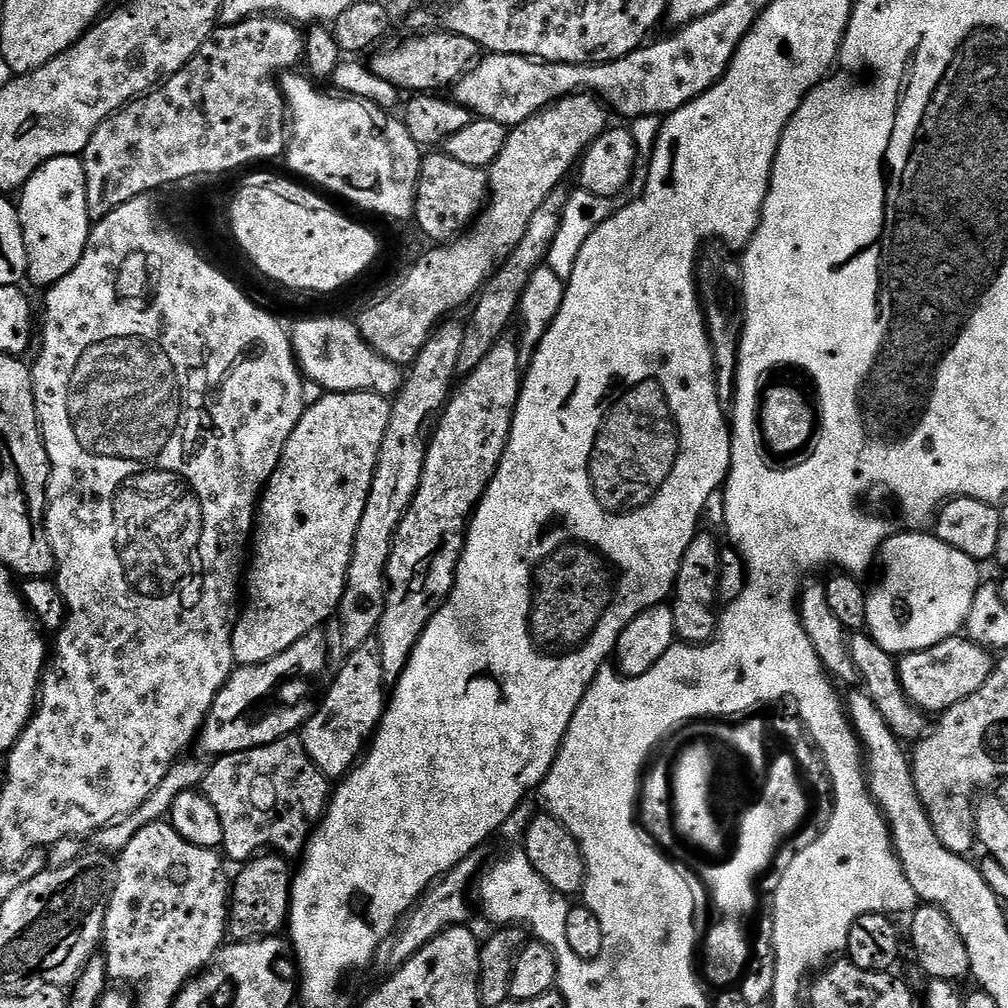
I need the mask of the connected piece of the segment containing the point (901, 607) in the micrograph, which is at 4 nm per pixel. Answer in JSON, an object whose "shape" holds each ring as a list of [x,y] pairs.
{"shape":[[[924,530],[904,531],[908,532],[889,535],[880,547],[878,560],[884,563],[884,577],[876,589],[867,593],[867,635],[896,658],[961,635],[974,594],[982,583],[981,565],[962,550],[946,546],[934,534],[927,536]]]}

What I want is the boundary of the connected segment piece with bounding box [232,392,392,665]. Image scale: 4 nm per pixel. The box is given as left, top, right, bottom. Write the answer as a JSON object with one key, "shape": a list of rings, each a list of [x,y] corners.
{"shape":[[[329,392],[320,397],[322,397],[321,400],[316,400],[313,404],[311,401],[305,407],[302,418],[298,422],[298,426],[294,426],[294,434],[290,434],[280,455],[278,466],[272,477],[268,479],[268,483],[264,485],[260,497],[258,515],[254,525],[254,543],[250,548],[250,563],[246,568],[248,604],[246,600],[246,607],[241,611],[232,635],[232,659],[237,665],[266,662],[270,658],[282,654],[282,650],[290,650],[290,646],[294,646],[294,642],[298,642],[298,638],[310,634],[318,627],[327,625],[327,620],[331,621],[334,613],[339,609],[340,599],[348,581],[354,538],[358,534],[358,522],[362,522],[362,510],[366,510],[366,498],[370,494],[370,486],[378,462],[378,450],[382,446],[382,434],[386,434],[386,422],[392,413],[392,405],[385,397],[374,392]]]}

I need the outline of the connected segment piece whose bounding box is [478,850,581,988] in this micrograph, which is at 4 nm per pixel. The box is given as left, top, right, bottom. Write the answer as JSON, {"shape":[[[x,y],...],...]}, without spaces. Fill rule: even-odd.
{"shape":[[[516,850],[504,856],[492,869],[483,873],[478,884],[480,900],[484,903],[484,912],[500,926],[523,926],[532,932],[539,943],[544,944],[556,959],[556,985],[558,988],[570,983],[568,971],[572,964],[581,963],[578,954],[570,950],[566,942],[566,918],[570,907],[569,897],[554,890],[544,881],[542,874],[530,866],[530,858],[522,850]],[[532,931],[532,932],[531,932]]]}

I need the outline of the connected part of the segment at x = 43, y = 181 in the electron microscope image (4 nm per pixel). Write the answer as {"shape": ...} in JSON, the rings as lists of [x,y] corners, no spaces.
{"shape":[[[63,156],[43,163],[24,184],[19,196],[17,210],[29,258],[27,281],[40,287],[40,290],[47,290],[78,266],[88,245],[92,219],[88,210],[88,183],[83,159],[77,156]]]}

